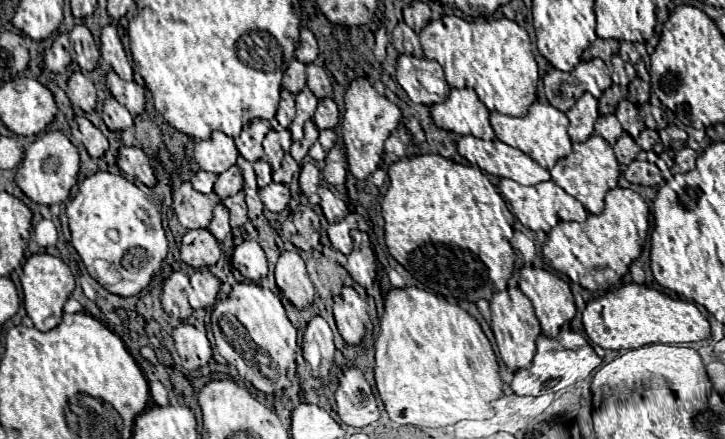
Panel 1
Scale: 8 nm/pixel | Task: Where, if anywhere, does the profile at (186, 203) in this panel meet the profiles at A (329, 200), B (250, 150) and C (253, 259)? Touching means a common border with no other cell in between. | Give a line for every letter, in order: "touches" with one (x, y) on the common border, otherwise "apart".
A: apart
B: apart
C: apart

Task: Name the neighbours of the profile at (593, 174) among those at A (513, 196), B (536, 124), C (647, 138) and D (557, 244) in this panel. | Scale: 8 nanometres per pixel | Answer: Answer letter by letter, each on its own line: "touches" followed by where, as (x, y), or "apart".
A: touches (570, 195)
B: touches (563, 157)
C: apart
D: touches (603, 202)

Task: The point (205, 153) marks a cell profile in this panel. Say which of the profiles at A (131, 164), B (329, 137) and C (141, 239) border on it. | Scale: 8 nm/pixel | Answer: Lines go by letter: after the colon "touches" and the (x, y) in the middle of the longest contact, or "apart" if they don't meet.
A: apart
B: apart
C: apart

